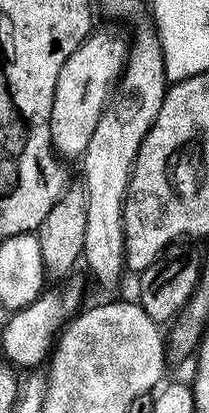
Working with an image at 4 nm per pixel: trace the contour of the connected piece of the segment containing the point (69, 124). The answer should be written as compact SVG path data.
M96 29L84 38L74 53L70 53L70 57L66 57L66 65L62 65L62 73L58 73L58 85L54 85L54 105L50 109L52 149L65 160L79 160L86 145L90 145L90 137L94 129L98 129L104 108L124 74L128 48L129 44L122 36Z

